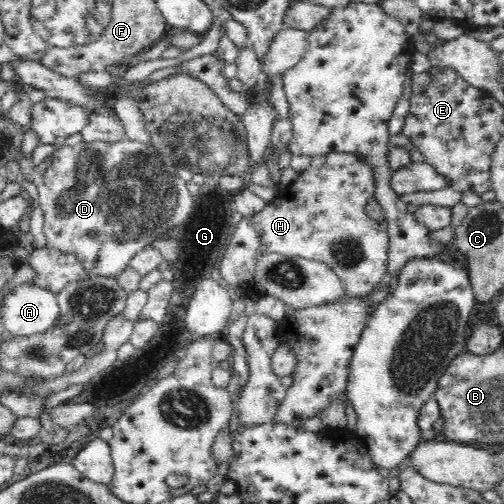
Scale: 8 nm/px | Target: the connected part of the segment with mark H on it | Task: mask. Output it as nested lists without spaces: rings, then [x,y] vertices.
[[[330,152],[322,154],[317,157],[312,157],[310,166],[307,170],[300,173],[298,178],[286,187],[284,193],[279,193],[277,197],[271,202],[267,203],[266,208],[262,212],[258,212],[255,216],[250,218],[254,232],[260,237],[261,250],[263,254],[278,254],[289,257],[300,257],[310,259],[311,261],[322,262],[326,264],[343,282],[345,285],[345,294],[342,298],[349,299],[356,295],[370,293],[388,274],[388,252],[389,252],[389,233],[388,230],[375,220],[371,220],[366,213],[366,204],[368,200],[373,198],[373,184],[374,179],[372,176],[371,168],[361,159],[354,154]]]

